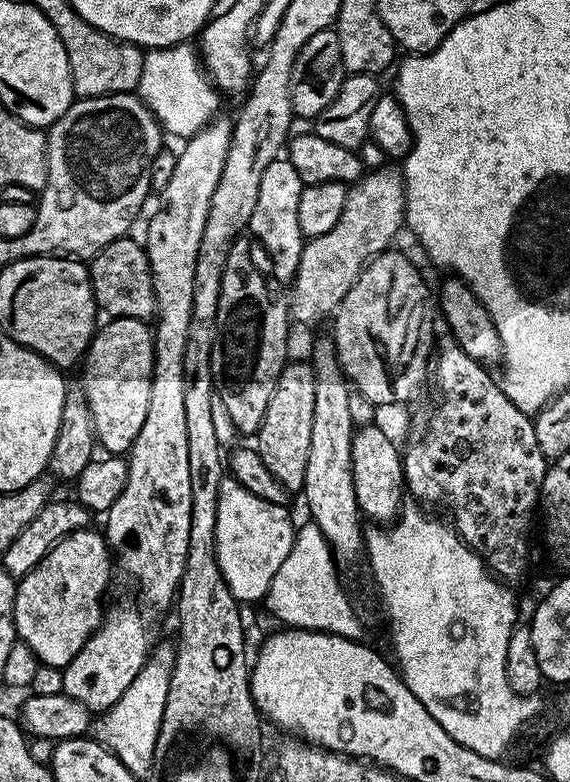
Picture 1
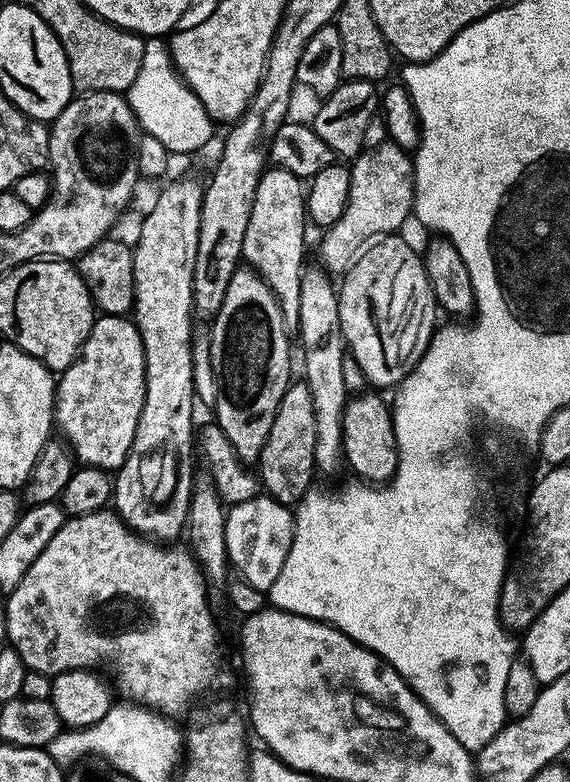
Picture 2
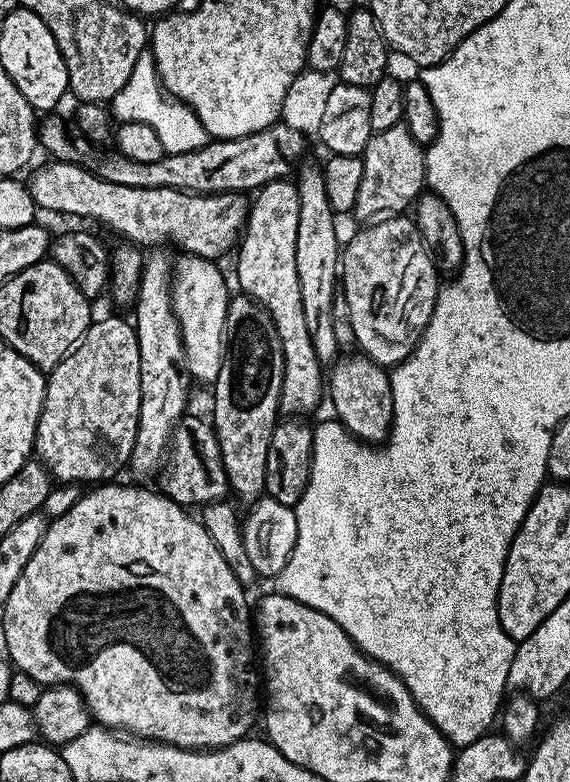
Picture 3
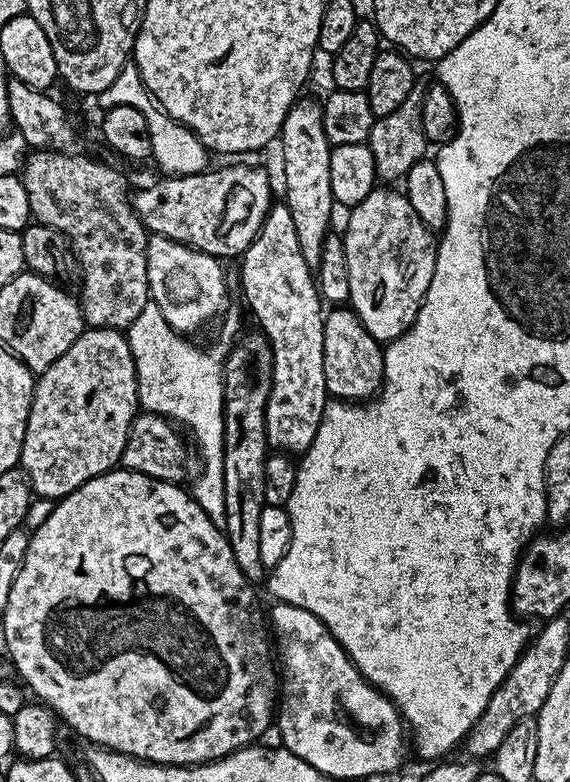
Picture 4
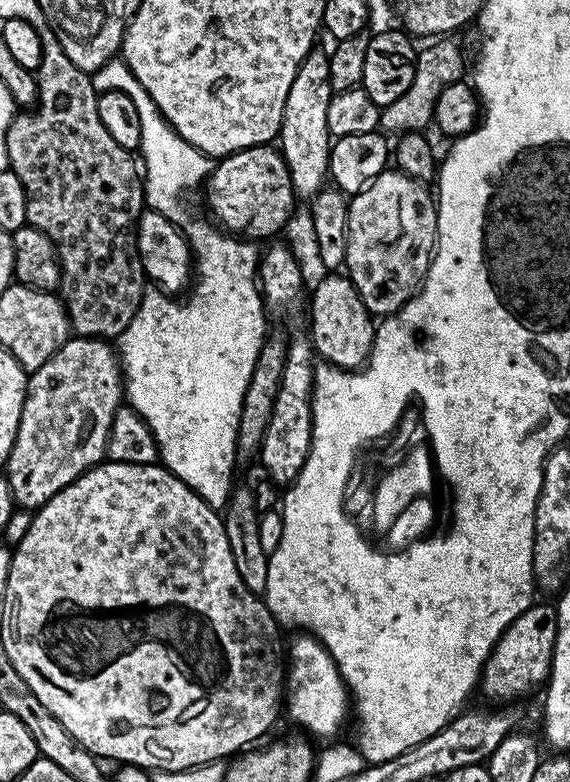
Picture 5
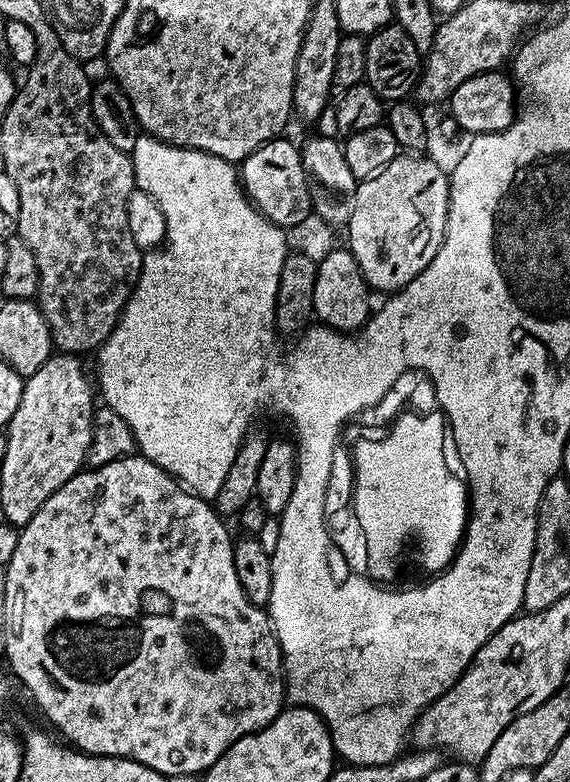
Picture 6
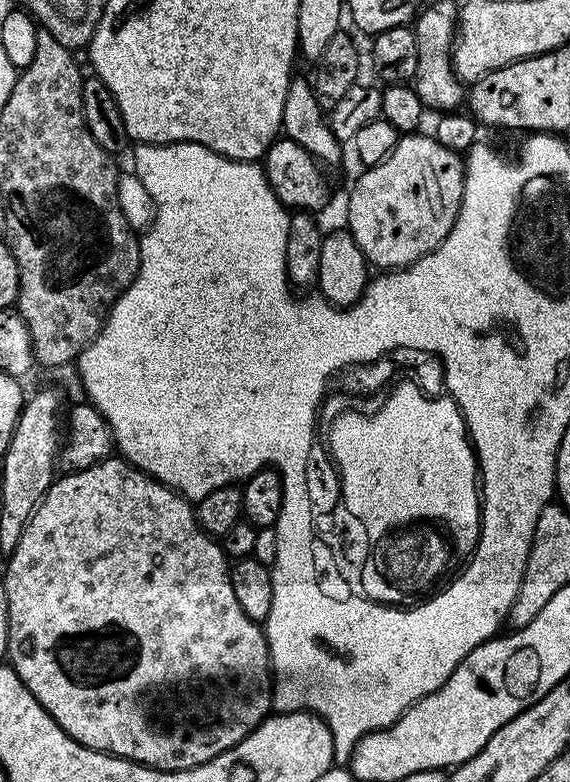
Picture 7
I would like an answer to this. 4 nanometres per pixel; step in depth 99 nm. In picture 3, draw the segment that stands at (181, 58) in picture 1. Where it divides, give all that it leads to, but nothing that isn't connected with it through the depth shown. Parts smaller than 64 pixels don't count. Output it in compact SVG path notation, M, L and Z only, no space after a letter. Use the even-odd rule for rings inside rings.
M148 50L138 54L138 62L134 62L134 70L130 70L126 86L122 86L122 90L118 90L118 94L110 102L110 112L113 117L146 122L146 126L151 126L158 133L158 139L168 154L202 148L210 139L208 131L202 126L194 110L190 110L181 100L172 99L164 91L156 69L156 59Z

